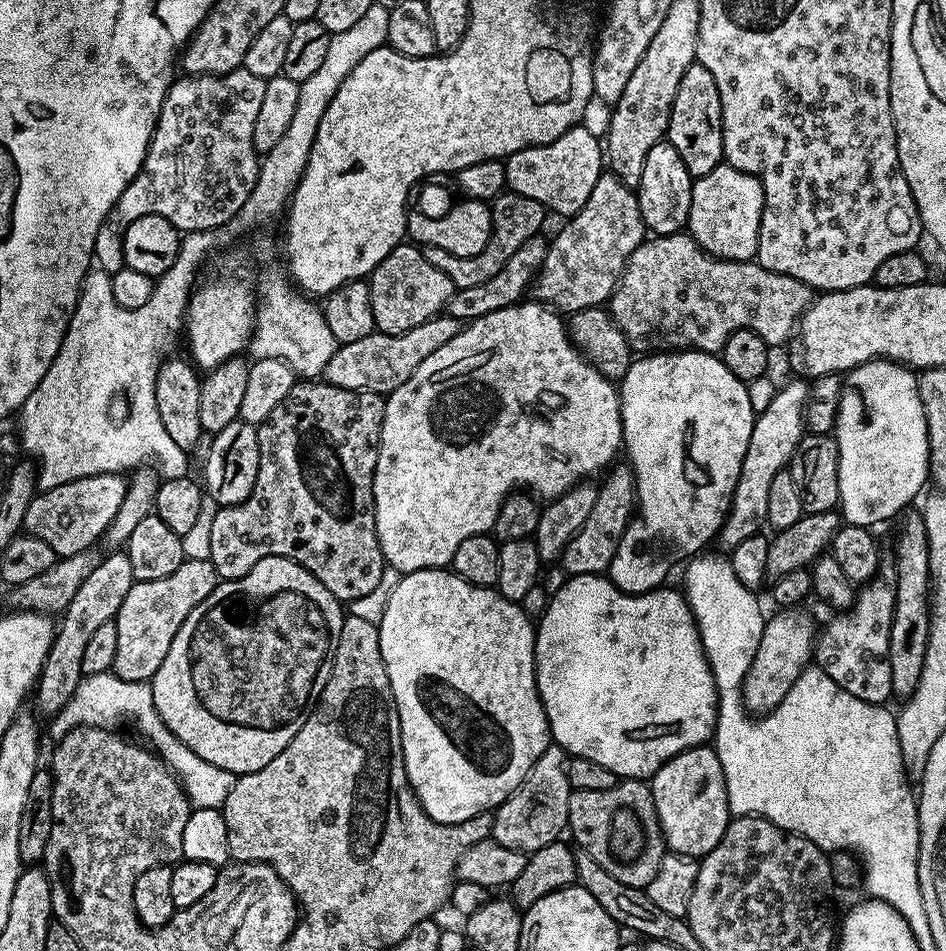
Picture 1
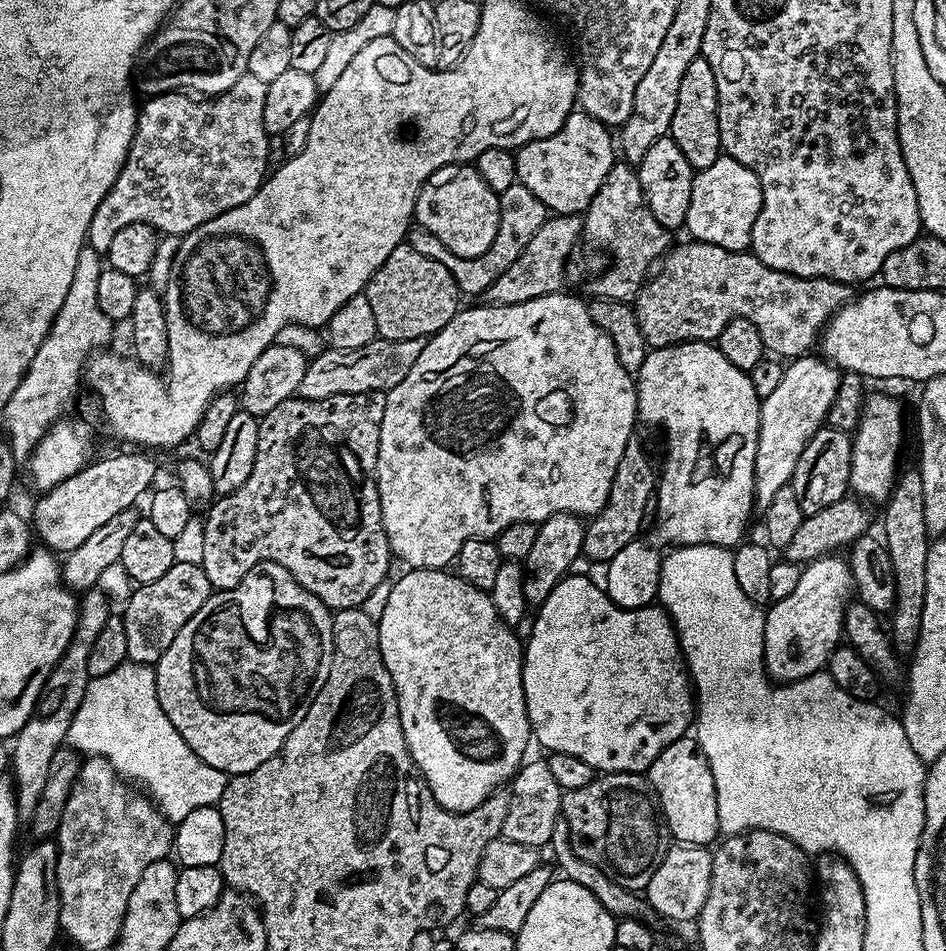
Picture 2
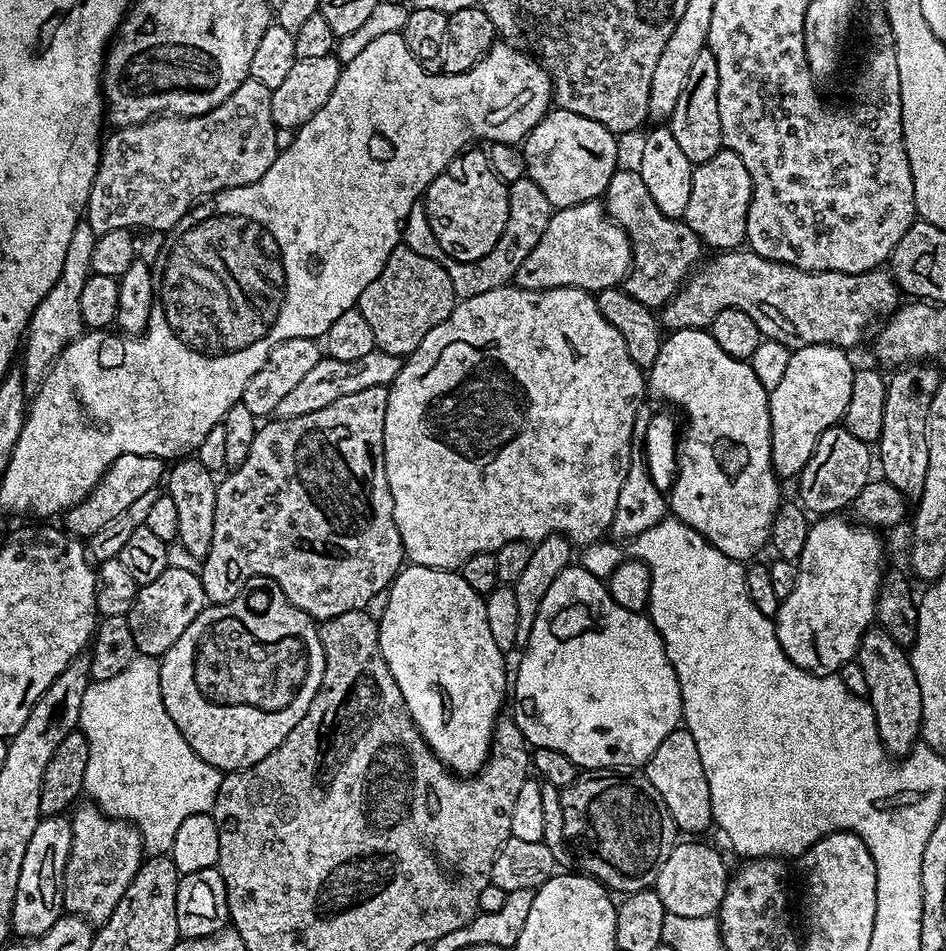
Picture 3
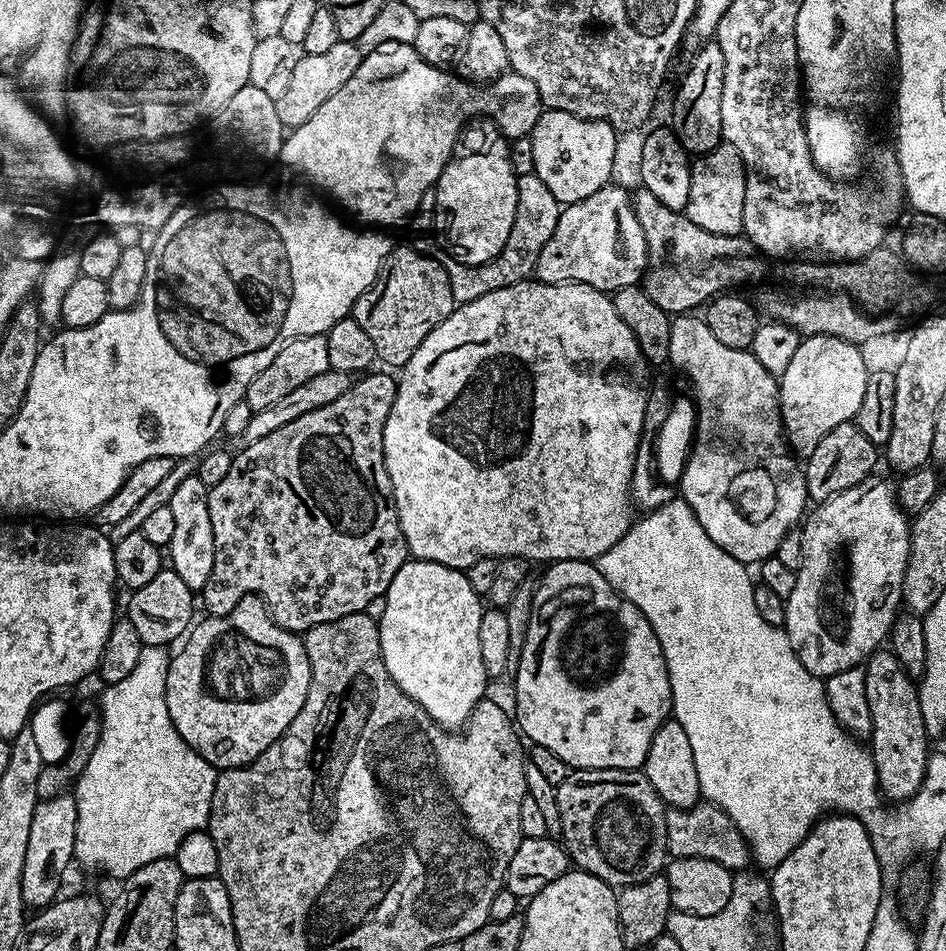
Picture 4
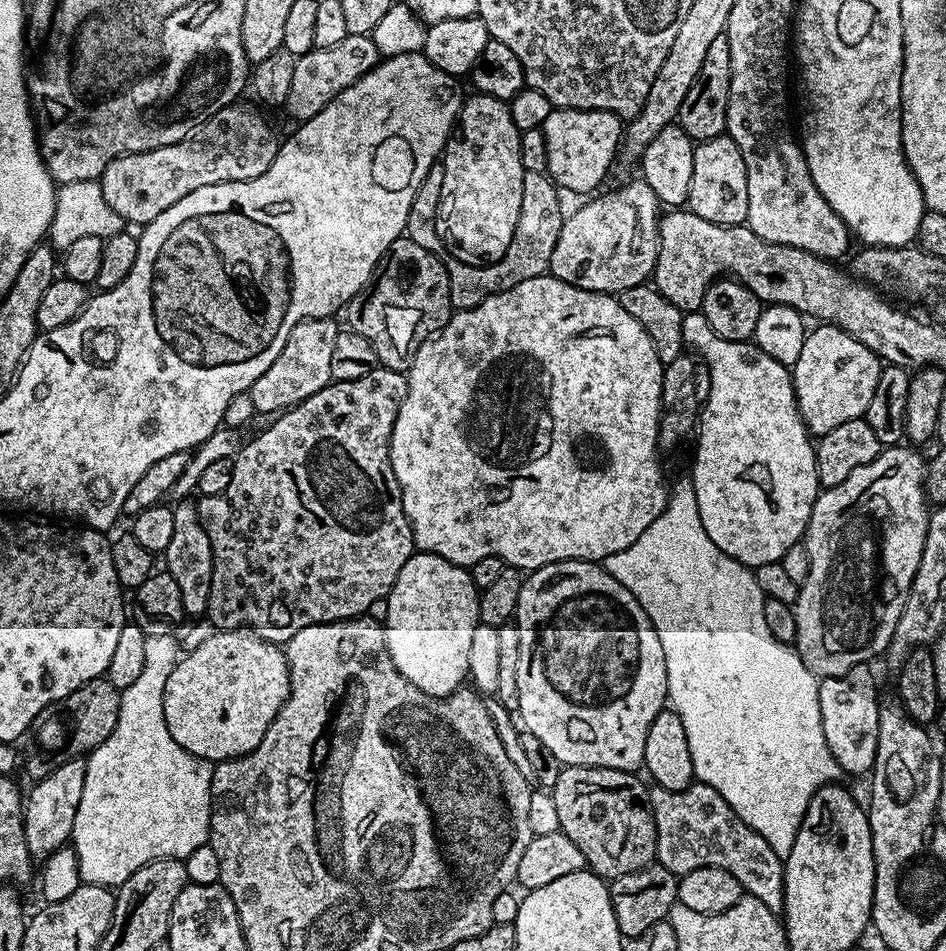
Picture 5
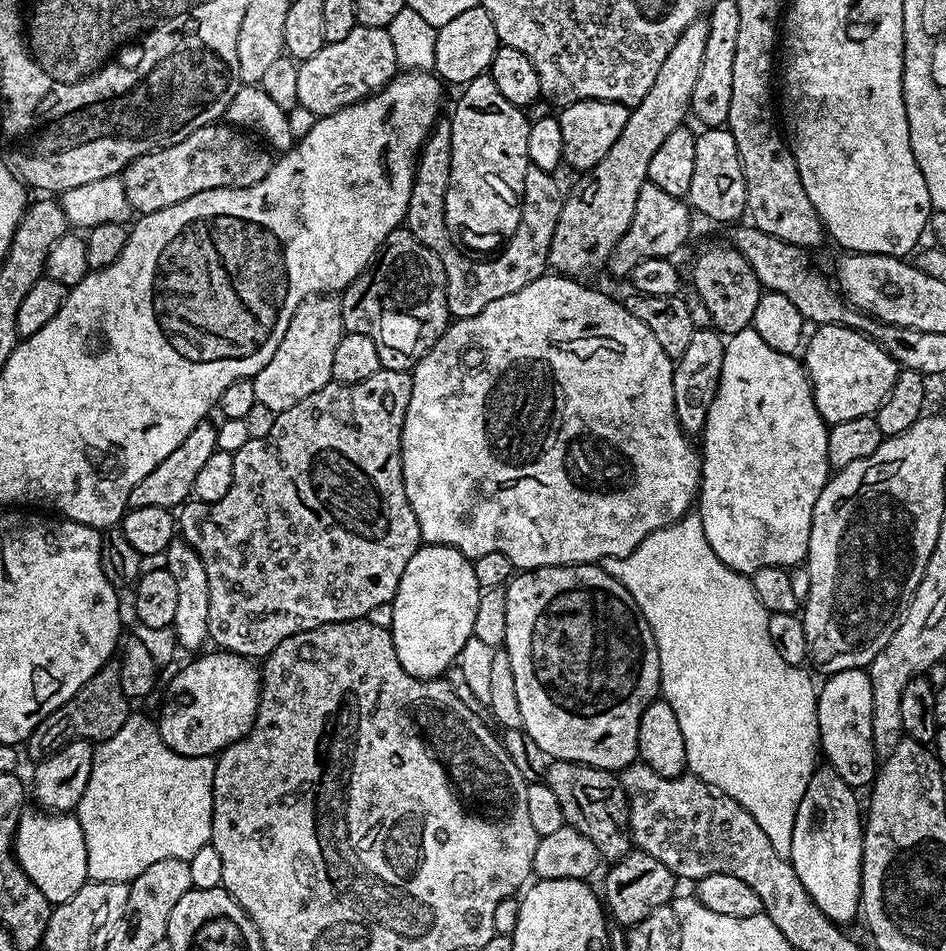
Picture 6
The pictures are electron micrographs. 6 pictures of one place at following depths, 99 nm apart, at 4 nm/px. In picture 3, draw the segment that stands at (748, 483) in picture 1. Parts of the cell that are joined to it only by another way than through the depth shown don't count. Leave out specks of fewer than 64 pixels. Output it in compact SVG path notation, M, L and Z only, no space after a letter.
M815 344L795 349L778 386L770 389L770 458L777 477L799 477L806 462L810 462L810 454L814 454L814 446L818 446L818 438L843 421L846 406L850 402L850 386L854 386L854 363L848 356L851 355L845 349L835 348L833 344Z

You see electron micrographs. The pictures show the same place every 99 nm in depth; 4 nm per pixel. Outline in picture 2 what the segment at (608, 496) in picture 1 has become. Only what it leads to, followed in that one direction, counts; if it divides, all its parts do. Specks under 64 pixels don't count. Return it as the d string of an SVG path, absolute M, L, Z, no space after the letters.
M633 438L622 450L622 459L618 462L618 474L614 474L614 486L610 486L610 498L599 514L587 521L584 529L584 551L593 562L607 562L620 553L630 542L641 535L644 519L649 519L650 505L656 495L658 472L648 461L648 452L639 444L639 439Z

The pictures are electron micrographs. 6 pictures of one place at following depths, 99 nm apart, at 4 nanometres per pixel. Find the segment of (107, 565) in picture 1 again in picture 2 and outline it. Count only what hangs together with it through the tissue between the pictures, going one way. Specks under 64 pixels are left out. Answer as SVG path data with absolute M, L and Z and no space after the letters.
M92 587L79 597L74 634L62 658L48 675L48 681L36 700L35 710L14 737L16 745L13 743L10 748L10 776L16 793L16 815L21 821L31 821L34 806L38 806L38 798L42 796L42 786L46 786L46 773L50 771L54 750L64 744L66 730L70 730L70 722L74 722L74 714L86 694L90 679L86 670L90 649L94 647L102 626L106 626L109 614L110 601L97 587Z

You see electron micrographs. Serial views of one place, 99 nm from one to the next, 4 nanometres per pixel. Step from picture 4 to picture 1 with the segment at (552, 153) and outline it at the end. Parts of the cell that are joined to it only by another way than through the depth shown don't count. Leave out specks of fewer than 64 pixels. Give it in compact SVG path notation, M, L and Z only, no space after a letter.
M574 126L554 142L534 144L507 157L504 166L507 187L526 198L534 198L534 202L544 205L545 209L552 211L553 208L560 218L573 216L582 210L582 206L586 206L586 198L590 198L590 190L594 190L594 182L598 182L606 168L606 152L601 137L599 140L584 127Z

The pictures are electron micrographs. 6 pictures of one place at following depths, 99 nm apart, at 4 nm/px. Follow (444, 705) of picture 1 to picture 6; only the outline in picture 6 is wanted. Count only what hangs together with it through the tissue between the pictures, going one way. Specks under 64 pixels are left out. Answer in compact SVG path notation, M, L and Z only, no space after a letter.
M424 544L416 551L414 558L406 562L406 570L402 570L402 582L398 582L396 597L391 602L394 618L390 629L398 662L402 662L402 670L406 670L406 674L419 680L435 680L443 677L444 671L459 661L462 646L466 646L473 636L474 614L478 611L481 591L478 578L474 578L472 561L450 546Z

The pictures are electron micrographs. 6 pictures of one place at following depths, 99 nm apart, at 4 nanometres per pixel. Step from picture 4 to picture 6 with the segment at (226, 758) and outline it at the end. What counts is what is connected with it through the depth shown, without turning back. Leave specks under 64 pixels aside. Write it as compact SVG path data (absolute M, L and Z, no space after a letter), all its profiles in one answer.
M211 650L205 656L197 655L197 660L192 660L172 681L164 692L164 701L160 704L160 716L158 715L158 727L162 734L162 742L170 746L183 756L211 756L229 748L234 742L238 742L252 729L252 723L256 717L256 711L260 705L260 678L261 669L256 668L251 659L239 656L233 652L223 650Z

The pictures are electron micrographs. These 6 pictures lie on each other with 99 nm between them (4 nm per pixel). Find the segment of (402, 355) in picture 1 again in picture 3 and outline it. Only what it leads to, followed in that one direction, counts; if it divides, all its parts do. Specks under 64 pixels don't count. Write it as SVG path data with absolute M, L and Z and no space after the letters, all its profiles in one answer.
M379 350L365 354L362 358L354 358L350 362L321 358L318 366L311 368L285 394L282 402L278 402L275 415L282 420L296 418L298 414L310 414L310 410L322 410L322 406L330 406L330 402L338 402L338 398L346 398L346 394L358 394L358 390L370 390L370 386L388 388L400 372L401 363L401 357Z

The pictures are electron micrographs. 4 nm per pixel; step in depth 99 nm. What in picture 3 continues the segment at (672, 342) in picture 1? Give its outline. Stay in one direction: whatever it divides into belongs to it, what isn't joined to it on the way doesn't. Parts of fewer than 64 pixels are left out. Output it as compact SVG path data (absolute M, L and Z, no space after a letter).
M724 250L713 256L716 256L713 260L705 259L684 281L676 295L659 309L658 319L665 329L674 332L704 330L712 325L718 314L722 314L722 310L737 308L746 310L746 314L758 322L761 337L782 342L793 350L815 344L833 344L835 348L852 350L863 338L864 331L876 319L879 321L891 316L902 300L891 271L883 267L872 268L862 274L803 272L801 268L762 258L751 250Z

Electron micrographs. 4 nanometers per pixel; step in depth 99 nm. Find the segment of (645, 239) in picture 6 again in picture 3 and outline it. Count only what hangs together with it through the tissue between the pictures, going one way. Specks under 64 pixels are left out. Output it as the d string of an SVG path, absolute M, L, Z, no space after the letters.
M599 199L587 200L553 211L542 238L538 238L538 246L534 246L530 258L518 266L514 284L539 292L551 288L580 288L595 294L623 285L631 269L632 243L627 230L609 216Z

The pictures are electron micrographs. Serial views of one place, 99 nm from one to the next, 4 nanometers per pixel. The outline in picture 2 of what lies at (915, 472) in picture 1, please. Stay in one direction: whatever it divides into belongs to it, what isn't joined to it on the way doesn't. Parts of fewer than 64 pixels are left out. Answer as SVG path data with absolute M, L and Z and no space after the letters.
M876 392L867 397L860 415L860 424L856 427L852 442L852 469L850 470L850 488L857 497L865 501L887 501L892 495L892 487L900 464L900 447L904 444L904 412L892 396L883 396Z

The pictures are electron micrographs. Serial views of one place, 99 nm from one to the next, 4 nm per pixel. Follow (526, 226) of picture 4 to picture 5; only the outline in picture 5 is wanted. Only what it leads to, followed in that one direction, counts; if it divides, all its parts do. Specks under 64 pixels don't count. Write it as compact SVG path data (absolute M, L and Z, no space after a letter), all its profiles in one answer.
M525 172L520 224L514 226L514 238L510 238L504 257L497 264L485 264L483 268L451 258L444 260L450 278L453 309L477 308L486 298L510 290L510 286L518 286L518 282L526 282L526 278L538 278L548 272L550 254L554 254L554 242L558 242L558 234L562 234L566 215L566 208L560 205L560 196L561 189L553 184L551 176L542 172Z

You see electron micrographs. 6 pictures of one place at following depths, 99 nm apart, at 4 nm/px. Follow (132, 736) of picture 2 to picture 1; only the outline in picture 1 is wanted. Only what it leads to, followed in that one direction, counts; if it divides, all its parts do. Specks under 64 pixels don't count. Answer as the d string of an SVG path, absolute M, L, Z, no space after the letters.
M103 672L93 676L84 676L74 694L51 717L52 732L56 738L61 738L78 727L96 727L115 729L124 719L137 720L140 732L149 740L155 753L172 769L177 779L183 784L184 792L192 808L223 809L226 794L230 794L230 786L234 786L236 776L230 770L222 770L194 754L190 746L172 735L171 730L162 722L158 710L154 706L151 683L139 680L130 682L112 672Z

